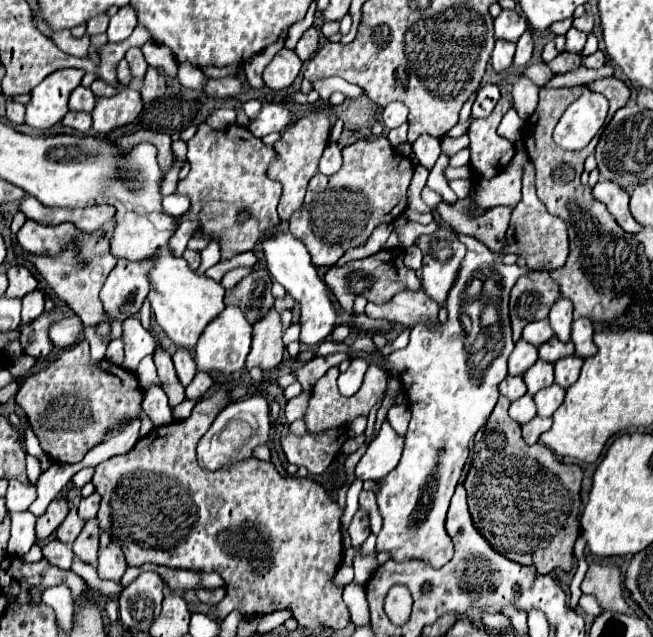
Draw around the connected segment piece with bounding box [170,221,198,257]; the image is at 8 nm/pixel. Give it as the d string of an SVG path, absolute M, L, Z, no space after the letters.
M182 221L178 225L178 229L176 229L176 233L172 235L172 241L170 241L172 253L176 253L180 257L186 251L186 245L188 245L188 241L190 241L190 237L192 237L192 233L194 233L196 227L198 225L194 221Z

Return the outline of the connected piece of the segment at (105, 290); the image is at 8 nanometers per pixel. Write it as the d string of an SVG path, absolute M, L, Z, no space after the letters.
M118 259L116 267L110 271L100 291L100 299L110 317L124 321L126 317L132 317L134 313L140 311L142 301L146 299L152 287L148 283L150 267L152 267L152 261Z

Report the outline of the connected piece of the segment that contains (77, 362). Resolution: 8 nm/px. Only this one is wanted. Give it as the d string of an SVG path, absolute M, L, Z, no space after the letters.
M78 341L46 369L30 375L16 393L16 403L28 415L40 447L54 463L78 463L114 429L124 429L142 411L138 377L108 359L94 363L88 341Z

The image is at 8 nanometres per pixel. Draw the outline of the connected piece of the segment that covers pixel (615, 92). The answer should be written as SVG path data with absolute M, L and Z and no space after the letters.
M614 76L595 80L589 83L588 87L594 87L596 92L606 94L609 111L605 123L609 123L614 113L624 107L628 103L628 99L630 99L630 87Z

